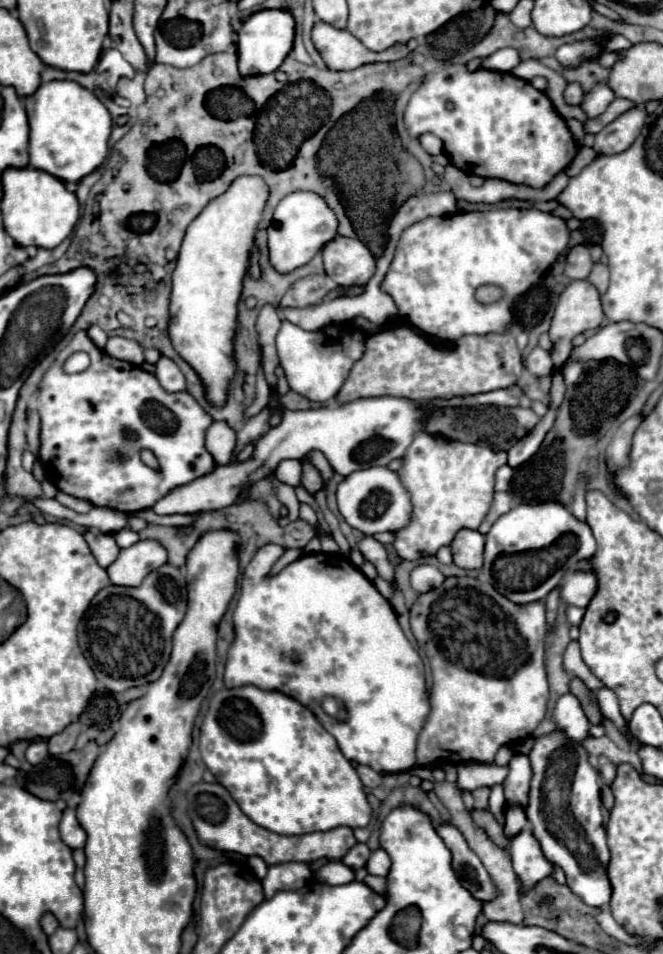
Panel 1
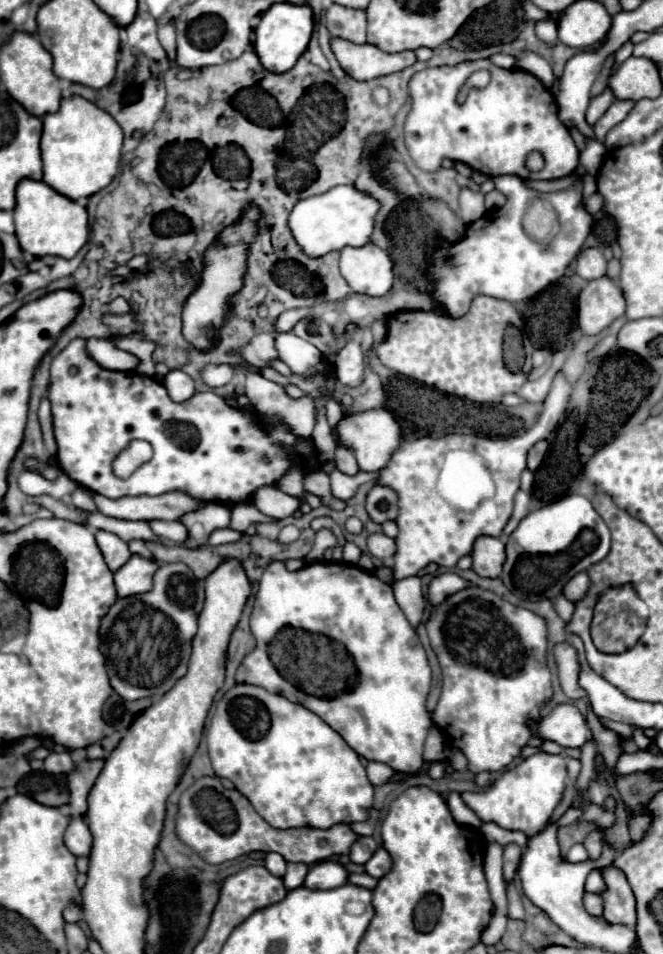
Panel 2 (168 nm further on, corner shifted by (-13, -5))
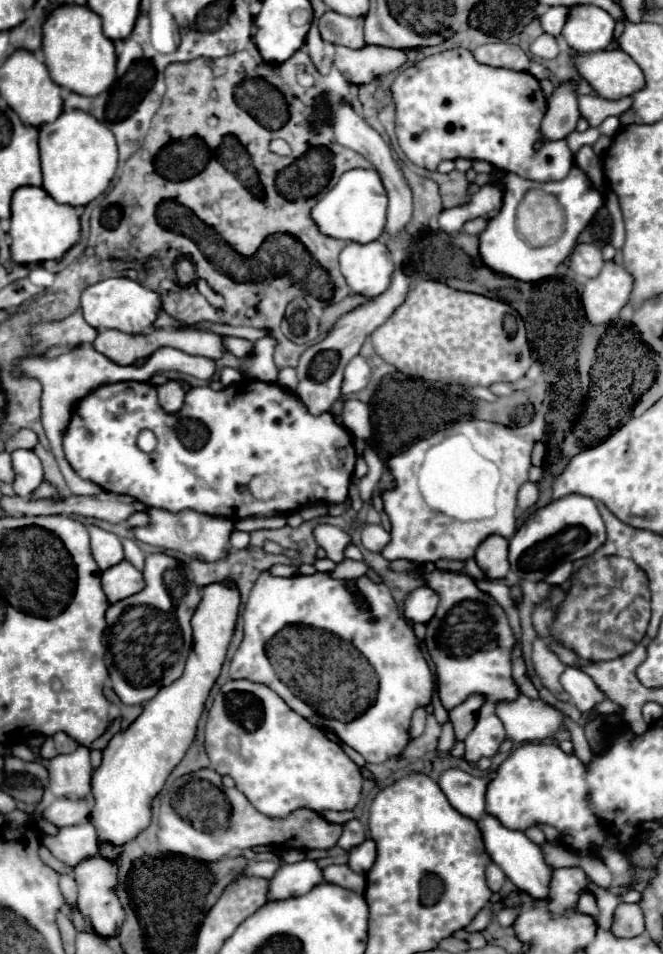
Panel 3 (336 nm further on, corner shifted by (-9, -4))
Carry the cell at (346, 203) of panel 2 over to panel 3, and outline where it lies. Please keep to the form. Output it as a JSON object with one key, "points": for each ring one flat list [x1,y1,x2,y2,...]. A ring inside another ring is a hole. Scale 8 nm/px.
{"points":[[351,169,341,175,339,183,325,193,321,201,311,209,311,221,325,237,335,237,343,241,371,243,379,239,385,229,385,209,387,193,375,169]]}

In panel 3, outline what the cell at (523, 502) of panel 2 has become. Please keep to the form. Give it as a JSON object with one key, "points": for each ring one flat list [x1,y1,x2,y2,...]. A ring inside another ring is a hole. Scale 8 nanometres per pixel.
{"points":[[525,483,521,489,519,489,519,495,517,495,517,515,525,513,531,505,535,505,539,497,539,489,535,483]]}

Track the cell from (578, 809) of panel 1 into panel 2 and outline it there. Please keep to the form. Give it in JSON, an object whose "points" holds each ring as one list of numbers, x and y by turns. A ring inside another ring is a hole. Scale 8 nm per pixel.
{"points":[[609,866,601,870,605,876,607,890,601,892,605,912,603,916,611,924,625,924,635,926,637,914,635,914,635,896,631,892,631,886,627,884,627,878,621,870,615,870,615,866]]}

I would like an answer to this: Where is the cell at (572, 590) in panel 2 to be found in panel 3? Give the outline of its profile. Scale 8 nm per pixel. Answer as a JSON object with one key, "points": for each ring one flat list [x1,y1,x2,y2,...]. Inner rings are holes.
{"points":[[563,563,563,565,559,565,557,569,553,569,549,575,547,575,547,583,549,585,563,585,565,581,569,581,571,579,571,575,573,575,573,565,571,563]]}

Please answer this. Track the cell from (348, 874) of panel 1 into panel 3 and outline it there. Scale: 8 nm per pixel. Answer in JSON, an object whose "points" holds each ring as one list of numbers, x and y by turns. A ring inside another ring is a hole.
{"points":[[301,861,293,865,283,863,269,885,269,901,299,897,309,893,321,881,323,869,317,865,317,861]]}

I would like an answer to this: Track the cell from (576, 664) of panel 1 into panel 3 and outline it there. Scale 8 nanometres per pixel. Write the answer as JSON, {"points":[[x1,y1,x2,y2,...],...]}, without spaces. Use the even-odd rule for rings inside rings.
{"points":[[543,639,533,641,533,665,535,665,535,671,541,677,543,685,559,701,569,701,567,691,559,685,559,677,561,677,565,665,559,661,559,657,555,657,555,653,551,653,551,649,545,645]]}

